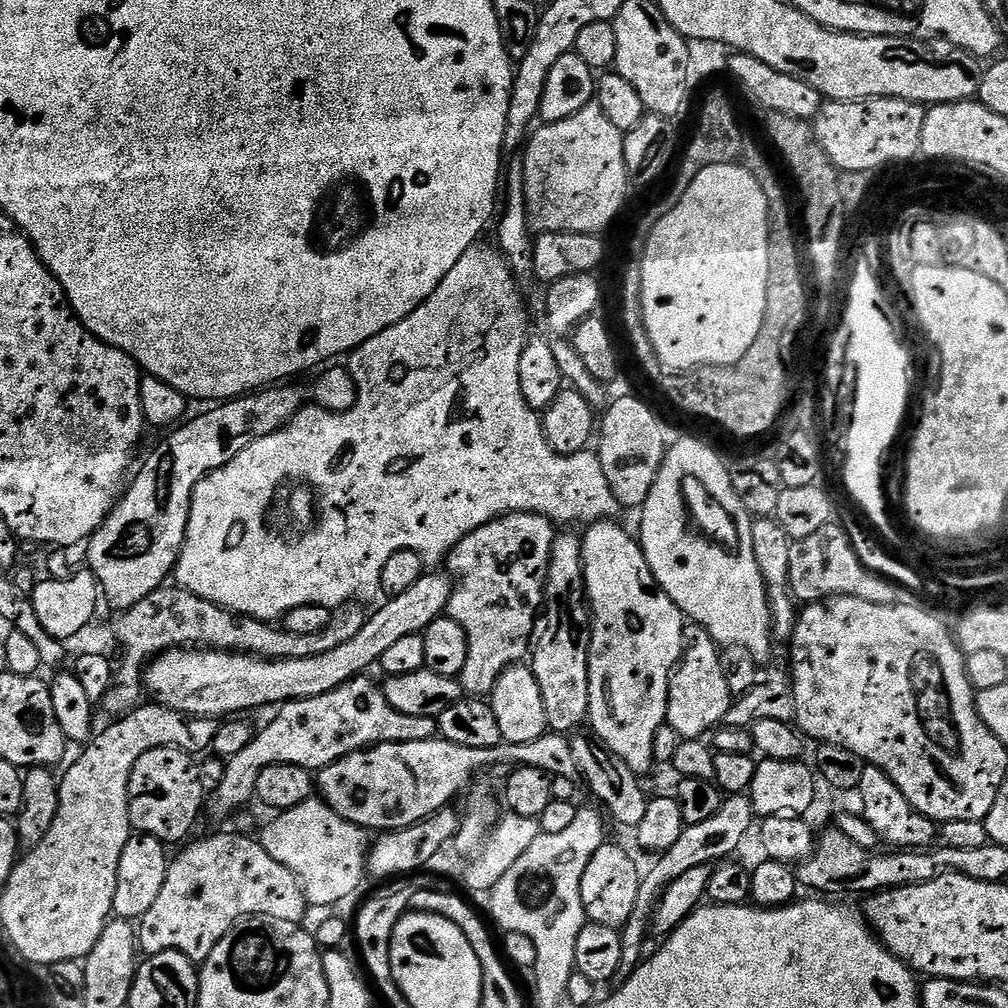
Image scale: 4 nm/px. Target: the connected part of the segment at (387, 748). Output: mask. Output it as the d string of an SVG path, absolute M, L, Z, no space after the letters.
M551 730L543 736L534 738L534 742L501 743L493 748L467 748L443 738L430 740L411 740L401 744L373 744L358 752L350 752L330 766L319 769L318 796L330 805L344 820L349 820L359 828L371 830L395 830L420 824L427 816L440 812L453 803L452 799L463 793L473 783L472 775L490 769L495 763L506 762L513 766L537 768L547 772L553 778L561 776L564 780L577 779L580 767L574 758L572 741L567 735Z

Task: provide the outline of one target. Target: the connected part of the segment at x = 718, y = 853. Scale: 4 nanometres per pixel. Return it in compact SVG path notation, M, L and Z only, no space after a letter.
M732 794L725 799L724 804L714 814L714 818L706 818L706 822L698 822L685 827L682 838L670 846L670 850L659 853L655 857L656 865L652 869L643 873L640 885L638 886L638 899L634 901L634 911L630 913L630 918L625 922L620 937L622 938L622 966L618 970L616 980L623 982L629 980L634 974L634 970L645 959L644 939L649 939L652 927L652 916L656 913L658 902L662 894L686 870L694 870L701 866L712 866L717 862L724 862L729 859L731 852L736 852L740 848L740 843L748 836L748 831L752 828L754 813L752 811L752 801L747 795Z

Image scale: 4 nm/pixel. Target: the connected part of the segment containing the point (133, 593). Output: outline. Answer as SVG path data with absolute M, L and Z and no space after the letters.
M269 386L235 400L217 403L209 407L212 408L209 412L196 417L193 415L187 422L181 423L171 433L173 436L169 440L162 441L160 448L153 450L152 457L145 462L144 469L137 474L136 481L133 484L131 481L127 485L112 515L105 520L102 527L90 537L86 544L87 567L96 575L96 582L100 586L106 604L108 600L109 606L116 608L117 613L125 612L138 602L142 602L142 598L154 594L154 590L165 587L167 580L164 579L167 576L169 579L173 575L175 566L180 561L180 551L184 540L188 536L192 492L197 482L203 476L208 476L214 470L238 458L238 454L242 454L242 450L246 450L246 446L253 440L266 438L280 431L285 424L289 424L296 417L301 408L305 407L307 400L304 399L308 396L307 390L288 387L292 386Z

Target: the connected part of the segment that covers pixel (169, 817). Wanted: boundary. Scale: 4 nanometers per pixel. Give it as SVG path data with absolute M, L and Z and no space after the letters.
M159 748L134 762L128 787L128 817L137 833L171 842L182 839L195 826L200 807L206 804L206 792L204 796L204 784L192 760L189 753L177 748Z

